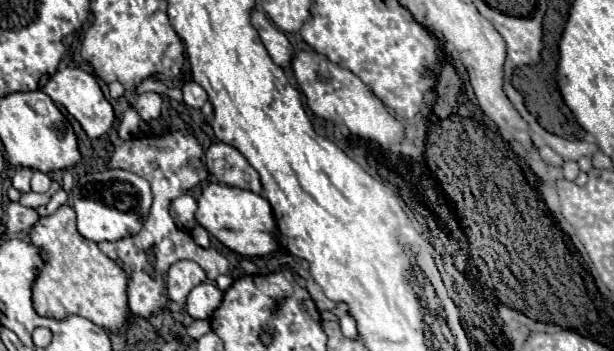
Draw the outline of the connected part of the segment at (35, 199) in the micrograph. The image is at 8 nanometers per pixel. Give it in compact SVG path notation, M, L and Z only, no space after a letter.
M54 182L54 186L50 188L50 192L46 192L46 194L36 194L36 192L22 194L20 204L22 204L22 206L28 206L28 208L38 208L38 206L44 206L44 204L48 204L50 196L52 196L52 194L54 194L58 188L60 188L60 186Z

